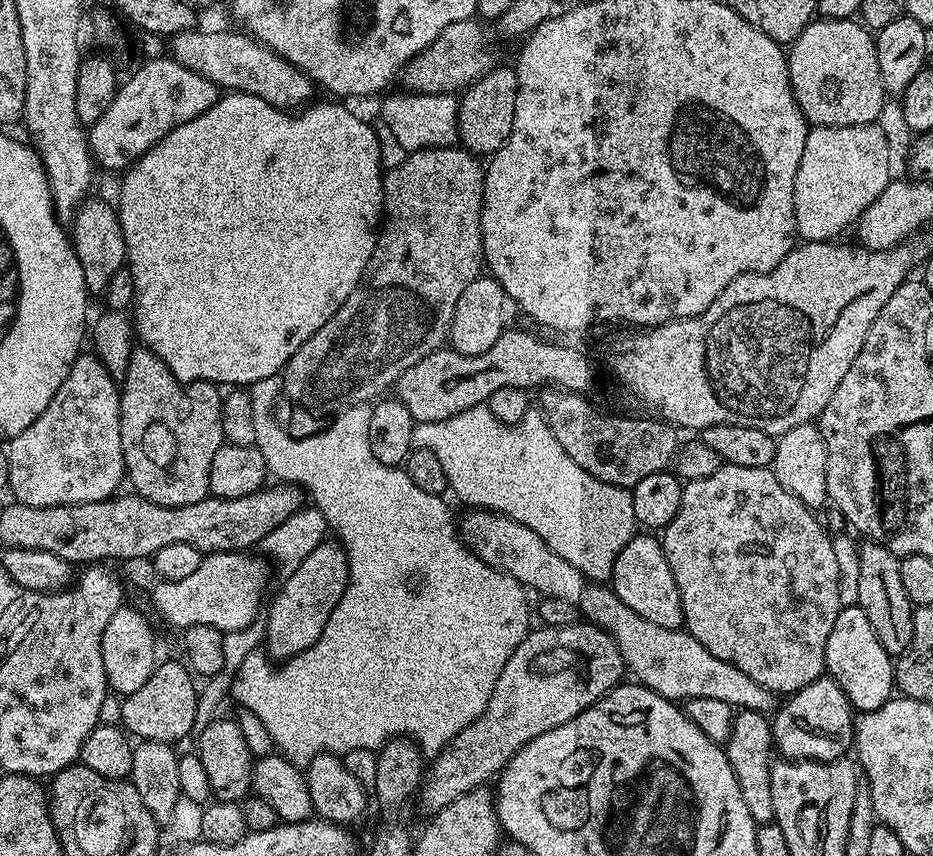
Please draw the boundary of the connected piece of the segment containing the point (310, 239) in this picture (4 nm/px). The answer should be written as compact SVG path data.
M228 92L221 95L214 106L210 106L210 110L206 110L202 114L198 114L198 118L194 118L190 122L182 122L182 126L178 126L174 130L170 130L170 134L166 134L166 138L162 138L150 150L146 150L140 155L139 160L135 161L123 173L124 181L120 184L120 204L118 203L118 211L120 214L120 225L122 226L122 234L124 235L124 251L126 253L126 266L132 271L134 278L134 290L136 298L134 301L134 313L136 312L136 332L140 335L139 343L150 349L158 358L162 358L162 362L171 370L174 375L185 382L194 380L207 380L208 383L217 386L225 386L224 384L232 384L228 386L251 386L254 382L258 382L262 378L270 378L277 375L283 369L284 365L293 356L300 347L310 339L318 329L328 321L331 316L342 306L342 302L346 302L346 298L350 298L350 294L358 286L358 282L364 277L366 266L372 257L372 251L376 245L378 229L382 223L382 213L384 211L384 182L382 179L382 167L380 168L380 140L376 137L376 132L363 120L360 116L355 116L348 108L343 108L343 103L332 102L336 104L316 104L305 107L300 111L285 110L283 108L275 108L270 106L270 102L262 102L262 98L254 98L245 92Z

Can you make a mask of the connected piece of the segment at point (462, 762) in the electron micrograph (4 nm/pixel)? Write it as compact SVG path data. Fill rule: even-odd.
M577 622L565 628L540 626L529 631L510 662L502 666L494 694L486 710L473 724L466 726L427 765L418 793L418 804L435 814L453 804L462 794L481 787L484 780L499 777L508 760L538 734L570 722L582 710L596 704L621 683L626 665L618 646L594 624Z

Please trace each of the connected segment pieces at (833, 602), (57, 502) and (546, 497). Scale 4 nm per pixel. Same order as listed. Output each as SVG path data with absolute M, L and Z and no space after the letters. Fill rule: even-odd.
M721 463L720 468L710 478L689 480L683 485L682 506L668 527L662 532L662 547L670 562L670 570L674 574L674 582L678 582L680 605L684 608L683 627L714 658L722 658L722 662L730 662L742 670L749 678L754 678L758 686L766 686L766 690L777 694L791 694L810 686L810 682L821 679L825 675L824 655L826 654L826 638L830 638L830 630L834 630L834 618L838 618L841 610L839 602L839 570L835 557L833 537L826 531L815 511L807 508L801 500L794 498L790 490L778 482L771 467L751 468L750 466L734 466Z
M95 354L77 356L66 382L58 386L58 394L50 398L50 406L22 430L22 434L7 441L8 488L22 504L38 506L62 506L63 504L85 504L106 500L117 495L116 488L126 480L122 434L120 433L120 388L106 366Z
M487 406L462 410L461 413L454 414L453 417L442 421L422 421L414 426L412 447L430 450L438 457L438 462L442 462L442 470L446 470L448 487L453 493L456 491L458 499L465 500L468 506L471 506L473 509L500 512L503 516L514 518L514 522L522 522L526 526L530 526L530 530L534 530L534 534L538 534L546 542L546 546L550 546L550 550L554 550L554 554L559 556L567 556L569 558L589 556L592 560L598 559L599 556L604 556L605 565L610 566L616 561L618 554L626 546L626 542L630 542L632 537L637 535L638 525L634 514L634 506L632 505L631 491L627 488L610 486L606 482L594 478L586 470L582 470L582 466L578 466L578 462L574 462L574 458L570 458L570 454L566 454L566 450L562 450L562 442L558 442L558 438L554 438L550 426L544 420L544 413L539 410L529 410L522 418L522 422L517 424L498 422L498 418L490 412Z

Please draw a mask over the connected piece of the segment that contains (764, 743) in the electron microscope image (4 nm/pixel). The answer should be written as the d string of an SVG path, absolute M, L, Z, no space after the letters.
M737 711L726 751L730 766L734 770L734 778L738 778L738 790L742 790L742 802L746 802L746 810L750 810L750 818L754 818L760 826L773 823L776 815L774 794L770 790L770 774L774 759L774 745L769 717L762 712Z

